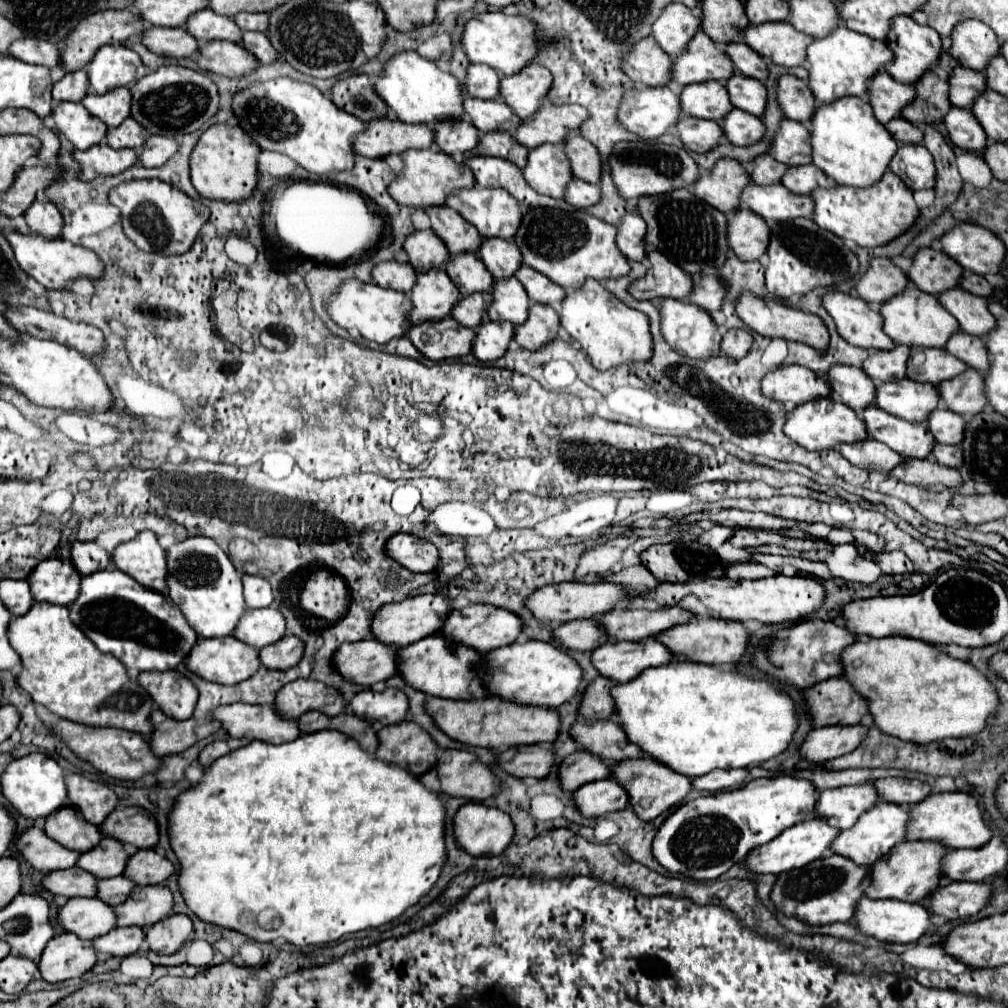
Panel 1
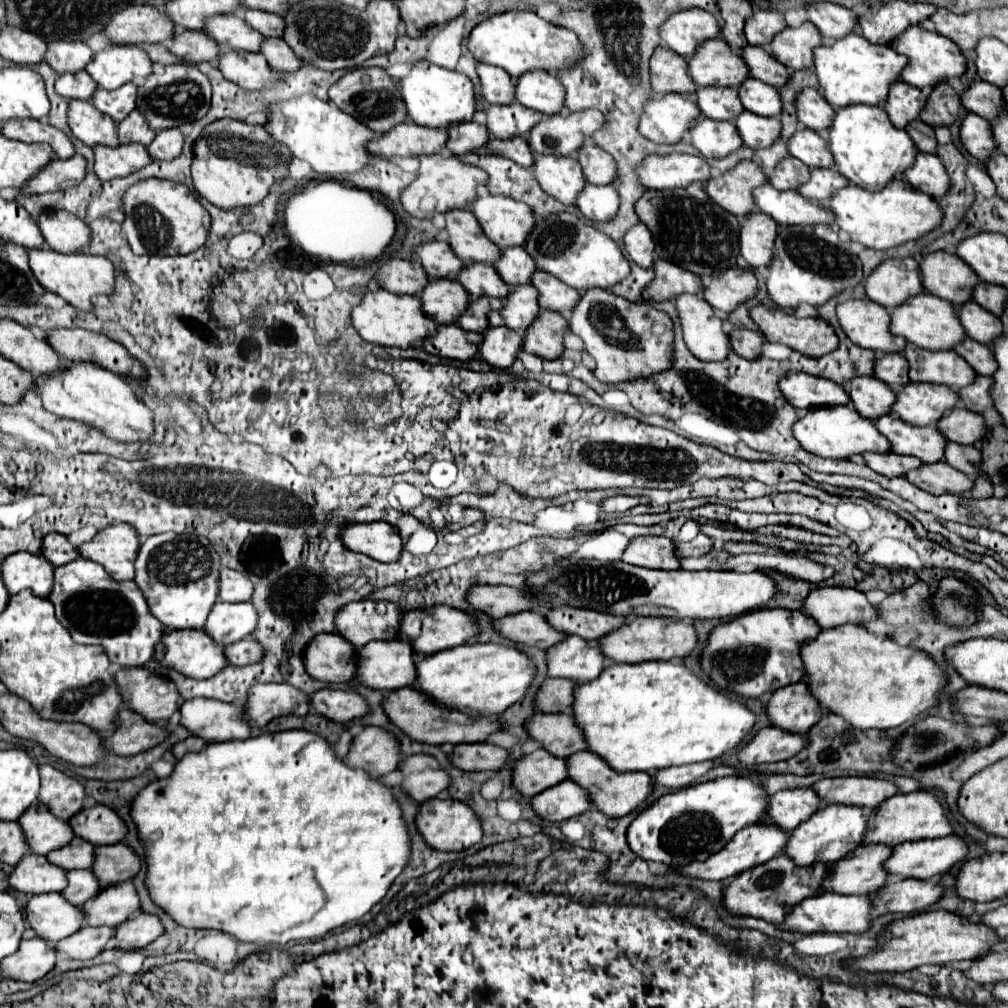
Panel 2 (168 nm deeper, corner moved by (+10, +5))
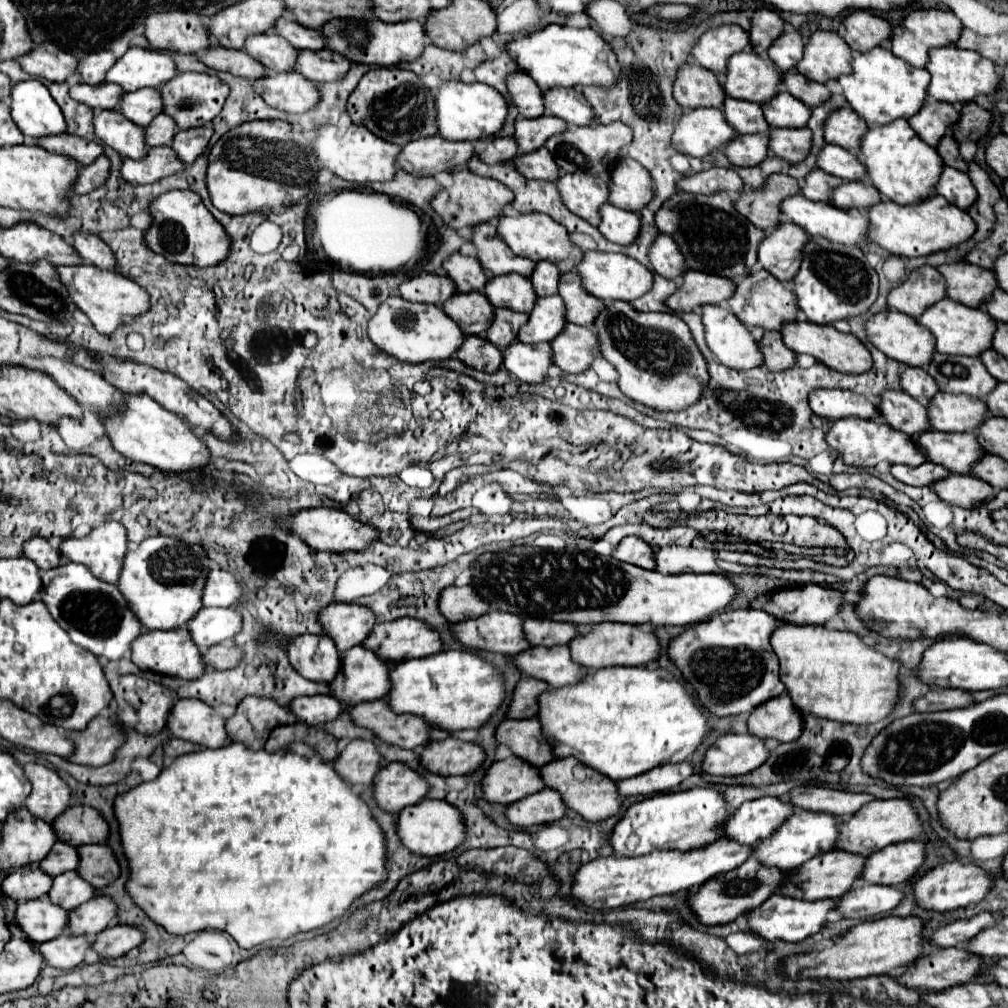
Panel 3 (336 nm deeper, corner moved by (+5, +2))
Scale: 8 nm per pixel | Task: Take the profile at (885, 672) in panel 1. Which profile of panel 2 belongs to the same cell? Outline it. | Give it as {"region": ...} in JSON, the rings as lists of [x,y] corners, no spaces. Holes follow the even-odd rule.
{"region":[[[840,625],[838,629],[820,629],[814,641],[802,647],[802,663],[806,665],[808,689],[826,713],[840,715],[854,729],[890,729],[898,727],[910,717],[916,717],[936,703],[938,691],[944,687],[944,673],[922,651],[914,647],[900,647],[888,637],[868,633],[860,625]]]}

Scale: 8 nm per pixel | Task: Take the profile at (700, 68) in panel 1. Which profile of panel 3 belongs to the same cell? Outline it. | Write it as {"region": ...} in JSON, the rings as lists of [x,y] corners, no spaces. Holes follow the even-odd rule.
{"region":[[[737,52],[727,60],[721,86],[731,98],[763,102],[779,90],[779,70],[771,60],[761,60],[753,52]]]}

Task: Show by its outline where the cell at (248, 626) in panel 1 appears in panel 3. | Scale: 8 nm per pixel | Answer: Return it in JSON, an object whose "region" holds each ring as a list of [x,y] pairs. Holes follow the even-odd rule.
{"region":[[[201,608],[187,626],[201,652],[225,640],[233,640],[243,626],[243,616],[235,608]]]}

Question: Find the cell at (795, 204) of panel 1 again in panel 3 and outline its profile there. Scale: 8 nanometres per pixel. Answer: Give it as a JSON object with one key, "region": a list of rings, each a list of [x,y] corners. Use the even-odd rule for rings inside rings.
{"region":[[[795,194],[781,202],[781,214],[793,224],[801,226],[805,232],[809,232],[809,236],[821,236],[821,238],[835,240],[839,244],[851,244],[851,246],[861,246],[863,242],[867,242],[867,214],[863,210],[855,210],[855,208],[839,210],[833,204],[813,202],[801,194]]]}

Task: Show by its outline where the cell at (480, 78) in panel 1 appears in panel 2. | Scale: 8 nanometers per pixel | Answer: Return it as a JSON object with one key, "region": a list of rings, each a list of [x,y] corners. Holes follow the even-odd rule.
{"region":[[[480,63],[478,75],[482,81],[482,95],[492,105],[510,105],[514,103],[514,85],[516,79],[512,79],[504,69]]]}

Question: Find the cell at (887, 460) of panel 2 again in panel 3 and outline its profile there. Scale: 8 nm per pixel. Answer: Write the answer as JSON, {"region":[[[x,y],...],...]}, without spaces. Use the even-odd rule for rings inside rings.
{"region":[[[923,462],[919,466],[905,466],[905,464],[895,464],[889,468],[889,472],[901,480],[903,484],[909,486],[931,486],[935,480],[943,478],[949,474],[949,470],[945,470],[939,464],[931,464],[931,462]]]}

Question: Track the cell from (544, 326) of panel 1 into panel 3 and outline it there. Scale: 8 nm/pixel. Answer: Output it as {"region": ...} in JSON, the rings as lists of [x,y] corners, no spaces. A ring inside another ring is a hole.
{"region":[[[565,324],[563,332],[551,340],[551,348],[553,364],[571,374],[587,370],[599,352],[595,332],[577,324]]]}

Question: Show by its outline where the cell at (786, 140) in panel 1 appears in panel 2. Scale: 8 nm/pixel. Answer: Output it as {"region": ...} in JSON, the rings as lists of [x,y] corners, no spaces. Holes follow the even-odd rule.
{"region":[[[812,129],[796,131],[788,143],[788,149],[790,149],[790,155],[806,163],[810,169],[820,169],[820,167],[834,169],[836,167],[834,161],[830,161],[830,149],[826,149],[826,139]]]}

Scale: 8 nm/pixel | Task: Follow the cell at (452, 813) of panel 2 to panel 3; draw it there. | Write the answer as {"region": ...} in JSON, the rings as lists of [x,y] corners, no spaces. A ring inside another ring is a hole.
{"region":[[[421,800],[419,804],[407,806],[399,812],[397,834],[411,852],[421,856],[441,856],[441,854],[453,852],[457,846],[465,842],[467,828],[465,828],[463,814],[457,806],[445,800]]]}

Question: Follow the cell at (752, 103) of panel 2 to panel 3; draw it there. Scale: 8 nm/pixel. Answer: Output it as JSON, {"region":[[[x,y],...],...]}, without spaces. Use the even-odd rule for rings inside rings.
{"region":[[[777,92],[769,102],[763,102],[761,108],[767,124],[775,128],[801,128],[811,116],[811,110],[789,92]]]}

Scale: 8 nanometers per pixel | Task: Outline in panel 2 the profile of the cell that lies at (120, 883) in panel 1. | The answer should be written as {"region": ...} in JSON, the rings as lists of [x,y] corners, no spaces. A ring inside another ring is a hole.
{"region":[[[84,869],[82,871],[68,871],[66,877],[68,877],[68,887],[62,889],[60,893],[72,905],[82,905],[82,901],[92,899],[100,891],[100,885],[90,871],[84,871]]]}

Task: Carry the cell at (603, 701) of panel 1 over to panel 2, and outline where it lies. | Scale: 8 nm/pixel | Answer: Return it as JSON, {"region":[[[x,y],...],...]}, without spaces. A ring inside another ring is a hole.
{"region":[[[550,679],[540,685],[536,699],[534,699],[534,709],[542,713],[568,713],[572,709],[572,691],[574,683],[568,679]]]}

